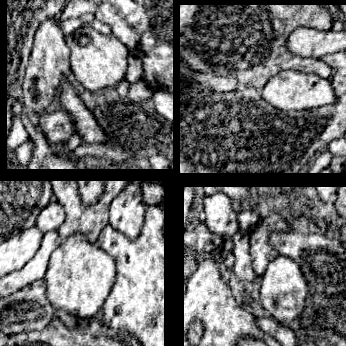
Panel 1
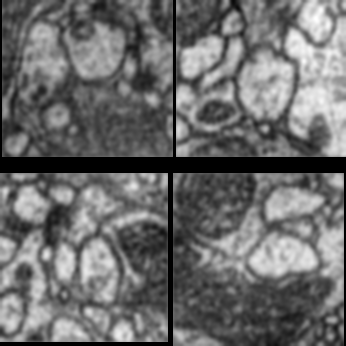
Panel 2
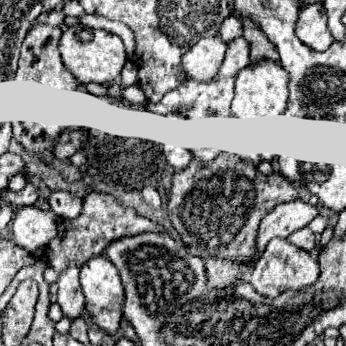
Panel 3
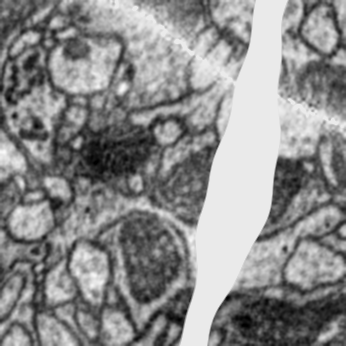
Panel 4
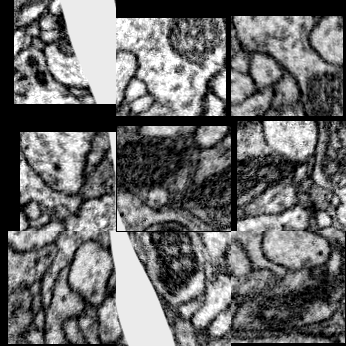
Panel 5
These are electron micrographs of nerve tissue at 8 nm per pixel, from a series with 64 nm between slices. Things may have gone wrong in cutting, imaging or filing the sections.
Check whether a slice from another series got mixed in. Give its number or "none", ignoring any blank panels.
none

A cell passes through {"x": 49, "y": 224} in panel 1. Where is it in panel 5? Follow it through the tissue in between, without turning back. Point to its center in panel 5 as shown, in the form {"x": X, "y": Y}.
{"x": 239, "y": 63}

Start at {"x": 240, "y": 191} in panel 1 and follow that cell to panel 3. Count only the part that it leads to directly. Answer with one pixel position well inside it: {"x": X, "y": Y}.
{"x": 28, "y": 196}

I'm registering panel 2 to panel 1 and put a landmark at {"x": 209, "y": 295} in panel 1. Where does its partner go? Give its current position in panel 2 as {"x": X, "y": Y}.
{"x": 26, "y": 284}

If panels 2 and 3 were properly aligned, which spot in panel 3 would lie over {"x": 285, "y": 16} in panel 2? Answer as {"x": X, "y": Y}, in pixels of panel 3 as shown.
{"x": 283, "y": 27}

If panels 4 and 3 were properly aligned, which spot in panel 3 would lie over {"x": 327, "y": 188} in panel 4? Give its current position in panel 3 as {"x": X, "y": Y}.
{"x": 287, "y": 190}

